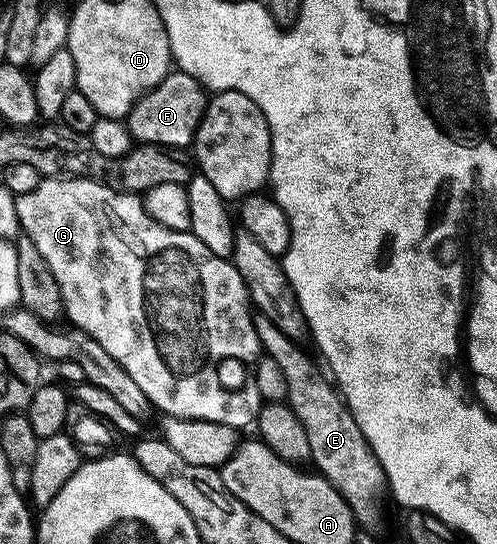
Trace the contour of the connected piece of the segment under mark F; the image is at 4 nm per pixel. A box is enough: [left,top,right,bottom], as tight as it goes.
[130,69,207,149]

